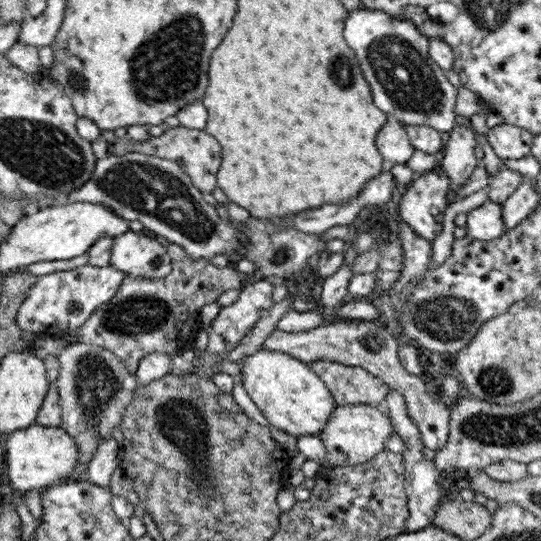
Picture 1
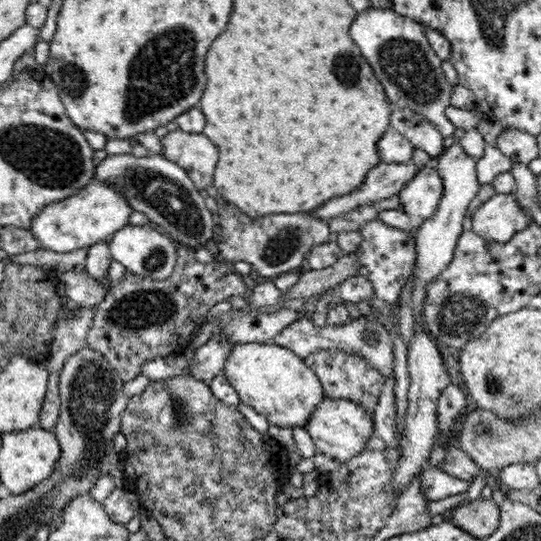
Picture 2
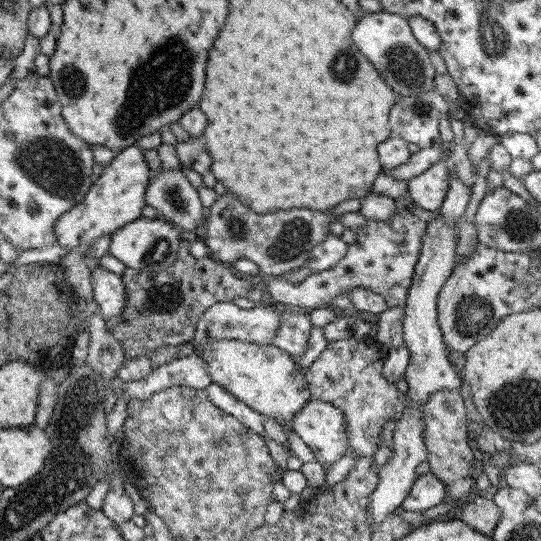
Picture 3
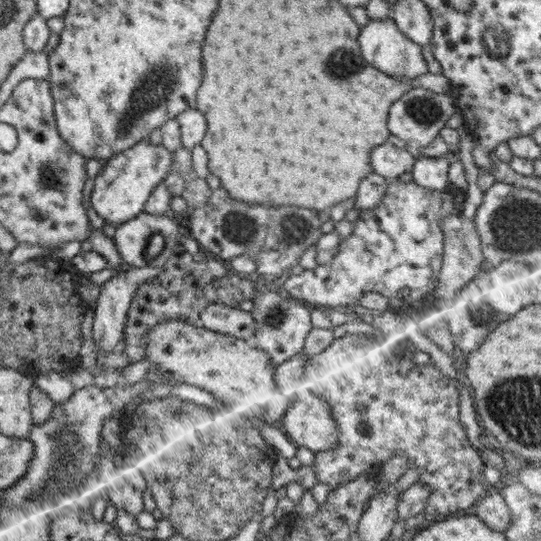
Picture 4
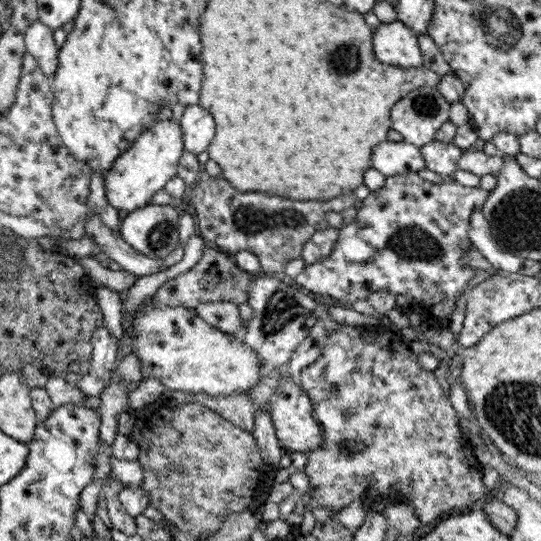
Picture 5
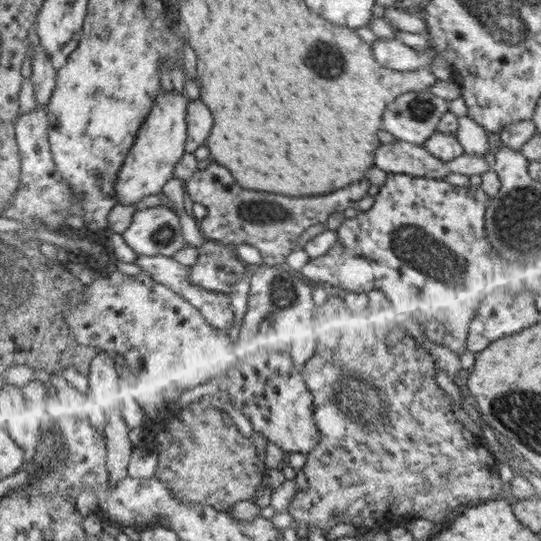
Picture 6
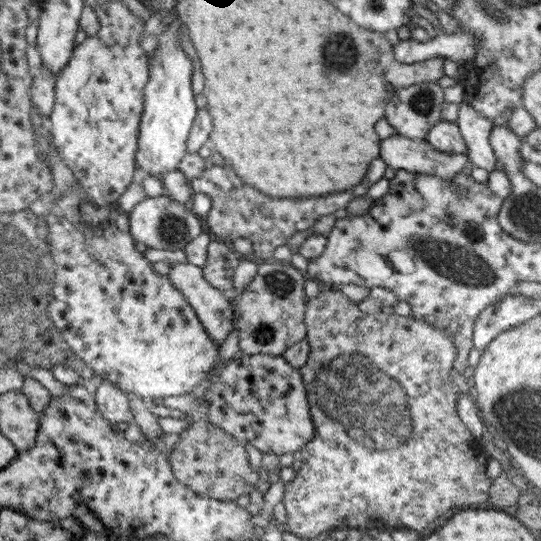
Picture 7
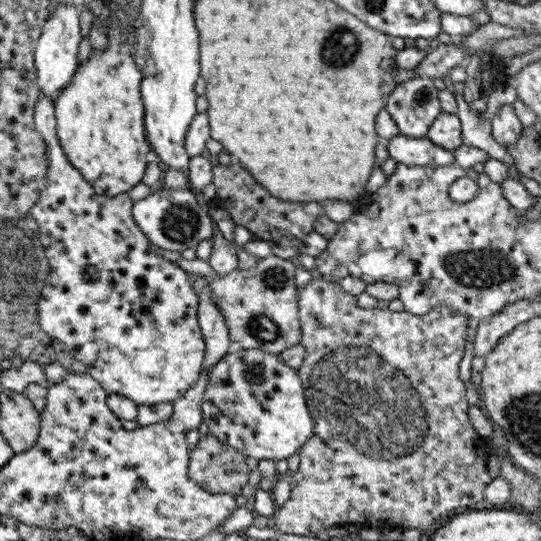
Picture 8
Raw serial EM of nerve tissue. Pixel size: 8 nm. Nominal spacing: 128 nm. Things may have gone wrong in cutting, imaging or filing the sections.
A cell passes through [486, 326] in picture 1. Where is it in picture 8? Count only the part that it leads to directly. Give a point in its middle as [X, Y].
[535, 383]

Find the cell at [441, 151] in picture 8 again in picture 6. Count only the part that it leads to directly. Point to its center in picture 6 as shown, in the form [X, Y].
[403, 158]

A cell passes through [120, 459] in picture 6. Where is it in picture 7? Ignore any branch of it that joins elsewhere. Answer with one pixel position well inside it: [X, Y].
[113, 403]

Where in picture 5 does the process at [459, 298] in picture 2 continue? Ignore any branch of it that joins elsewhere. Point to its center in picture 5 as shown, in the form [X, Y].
[504, 297]

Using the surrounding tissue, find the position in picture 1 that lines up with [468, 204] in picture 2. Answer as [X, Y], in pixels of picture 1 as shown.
[467, 205]

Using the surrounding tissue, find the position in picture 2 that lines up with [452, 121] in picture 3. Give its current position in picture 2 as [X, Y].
[455, 121]

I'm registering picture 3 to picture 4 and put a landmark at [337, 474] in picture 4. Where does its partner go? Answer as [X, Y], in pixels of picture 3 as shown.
[333, 476]

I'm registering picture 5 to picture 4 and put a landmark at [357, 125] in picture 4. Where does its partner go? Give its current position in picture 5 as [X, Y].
[361, 123]

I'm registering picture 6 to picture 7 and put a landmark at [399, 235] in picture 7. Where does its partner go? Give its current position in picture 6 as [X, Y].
[400, 236]

